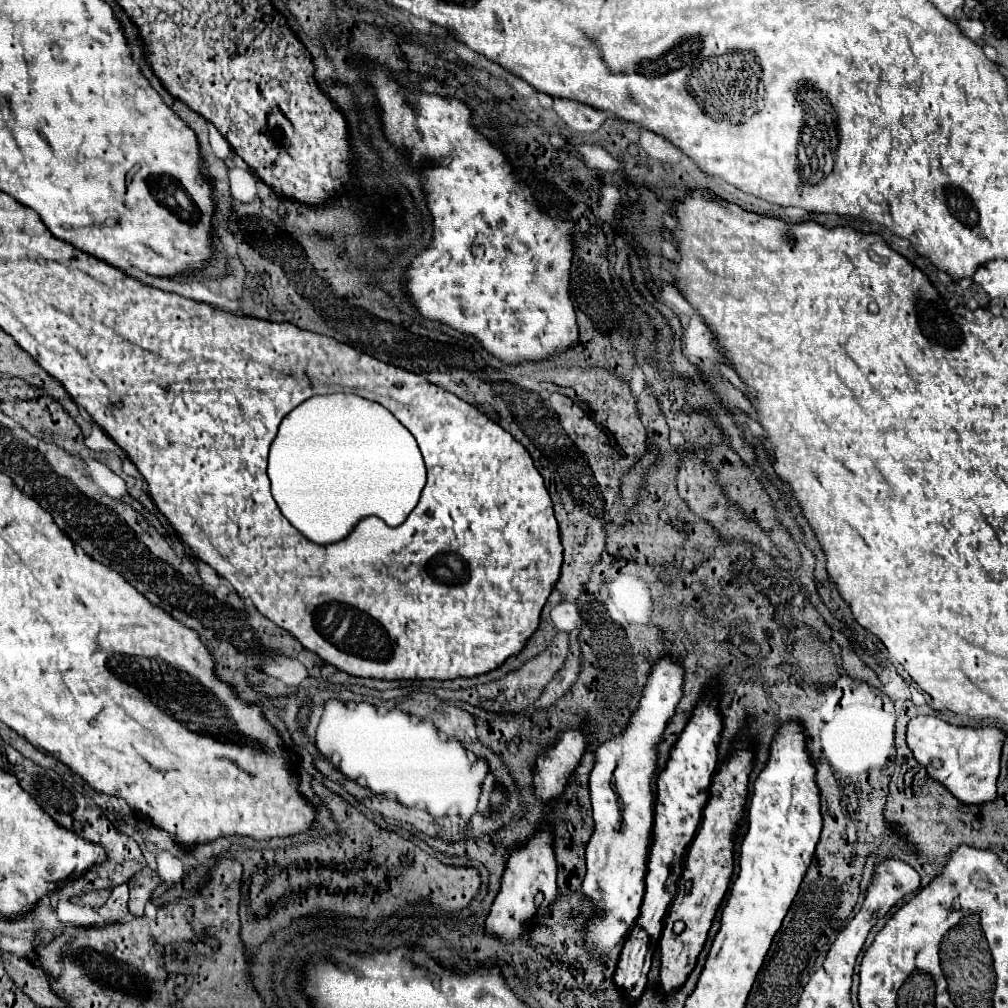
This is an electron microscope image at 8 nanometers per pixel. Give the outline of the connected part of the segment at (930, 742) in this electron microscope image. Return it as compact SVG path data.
M916 716L908 724L908 746L928 774L942 782L964 804L982 804L996 798L1000 754L1006 734L998 728L962 728L934 716Z

